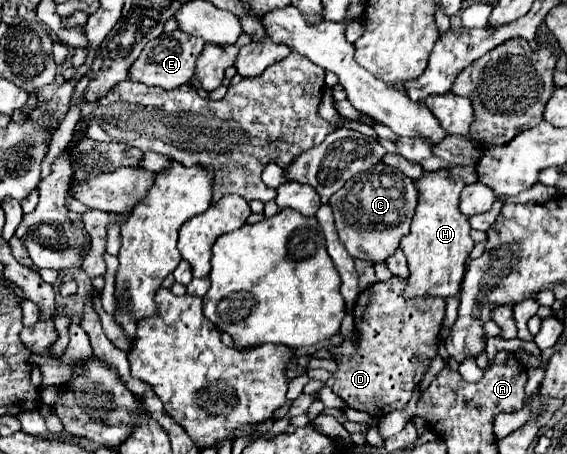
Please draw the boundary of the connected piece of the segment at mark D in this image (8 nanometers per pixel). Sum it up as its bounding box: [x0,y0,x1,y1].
[332,278,444,416]

